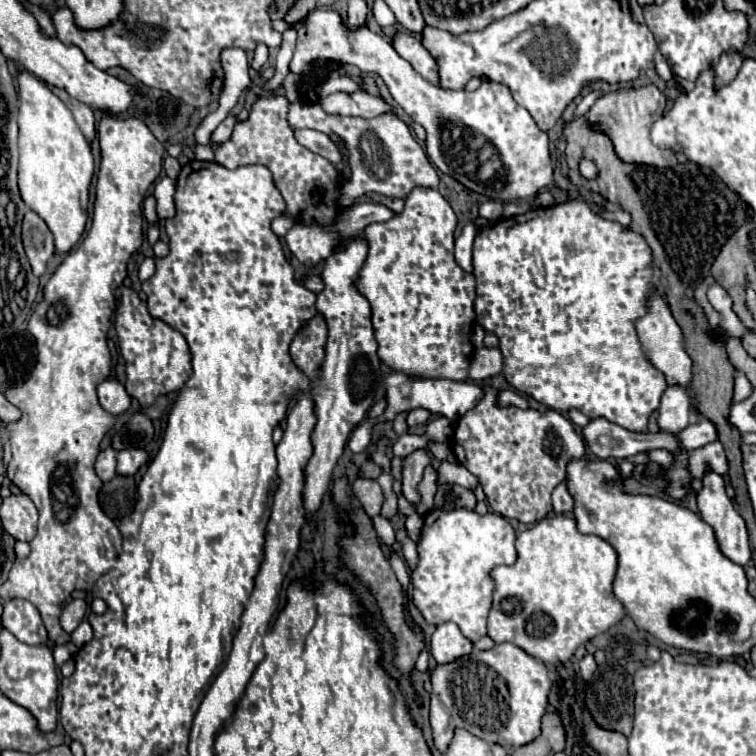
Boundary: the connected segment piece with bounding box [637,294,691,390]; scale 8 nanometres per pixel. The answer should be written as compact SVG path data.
M655 294L649 300L649 312L637 320L637 334L643 346L643 352L647 360L665 376L667 386L679 384L681 388L691 388L691 358L687 356L687 350L683 348L683 332L675 318L671 316L669 306L663 302L659 294Z

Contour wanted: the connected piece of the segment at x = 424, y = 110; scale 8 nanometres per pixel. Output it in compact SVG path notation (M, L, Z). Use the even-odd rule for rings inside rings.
M317 9L307 14L305 24L297 28L297 48L293 54L293 60L289 64L289 70L295 74L301 74L303 68L315 60L315 58L327 58L327 60L335 60L341 64L355 64L361 72L365 74L377 74L383 78L383 82L387 84L393 100L411 116L413 122L419 122L425 132L427 132L427 156L429 160L447 176L455 178L457 182L461 182L465 188L479 192L491 200L499 200L499 202L511 202L517 198L531 198L537 194L537 190L545 188L551 178L553 178L553 168L551 168L551 160L549 160L549 138L547 132L543 132L535 120L531 120L531 114L519 106L511 92L497 82L491 80L483 80L483 84L475 90L475 92L467 92L467 90L443 90L427 80L423 80L407 60L403 60L391 46L389 40L385 40L383 36L371 32L367 26L355 28L351 30L339 12L335 10ZM451 126L461 126L465 132L465 138L455 140L455 146L443 146L443 136L441 130L451 128Z

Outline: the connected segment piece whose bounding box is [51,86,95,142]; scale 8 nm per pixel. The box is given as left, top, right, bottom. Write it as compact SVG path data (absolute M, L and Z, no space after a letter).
M51 86L51 92L53 92L55 96L59 96L59 98L67 104L67 108L73 112L75 122L79 124L81 132L85 134L87 142L91 142L91 140L95 138L95 116L93 116L93 110L91 110L87 104L83 104L83 102L79 102L79 100L69 98L69 96L67 96L67 92L65 92L65 90L61 90L61 88Z

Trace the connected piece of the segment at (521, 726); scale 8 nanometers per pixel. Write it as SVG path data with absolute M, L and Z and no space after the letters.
M503 642L485 652L473 650L471 654L461 656L459 660L453 660L451 664L439 664L431 668L429 674L431 674L431 684L433 684L431 706L429 706L431 728L433 728L435 746L441 752L445 752L447 746L451 744L455 728L465 728L467 732L479 736L481 740L501 744L503 748L519 748L539 736L541 716L547 710L547 694L551 688L551 680L547 676L547 668L543 666L543 662L529 656L519 646Z

